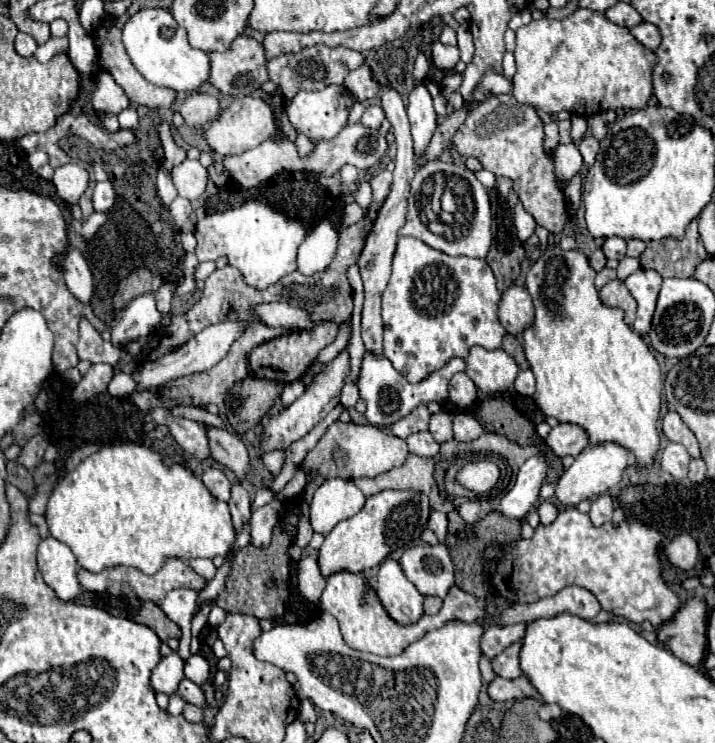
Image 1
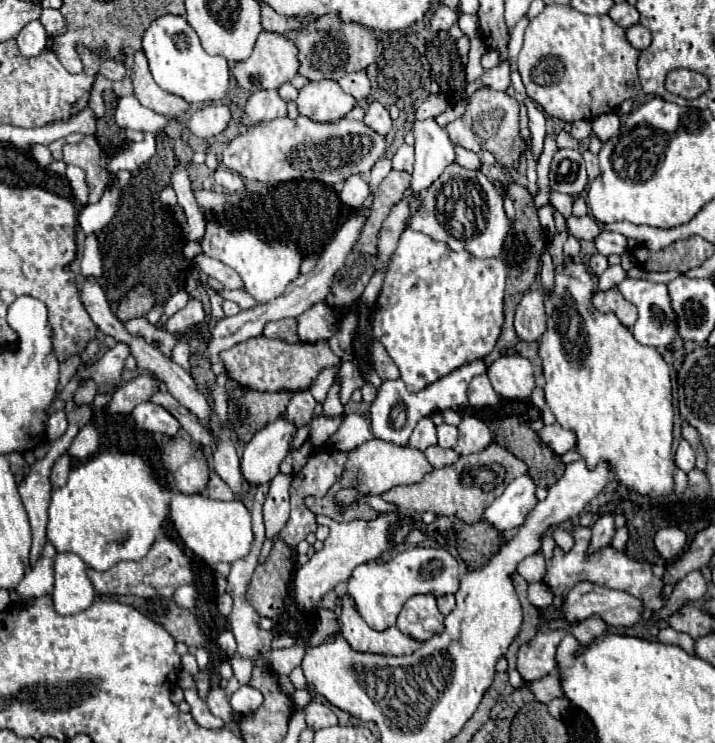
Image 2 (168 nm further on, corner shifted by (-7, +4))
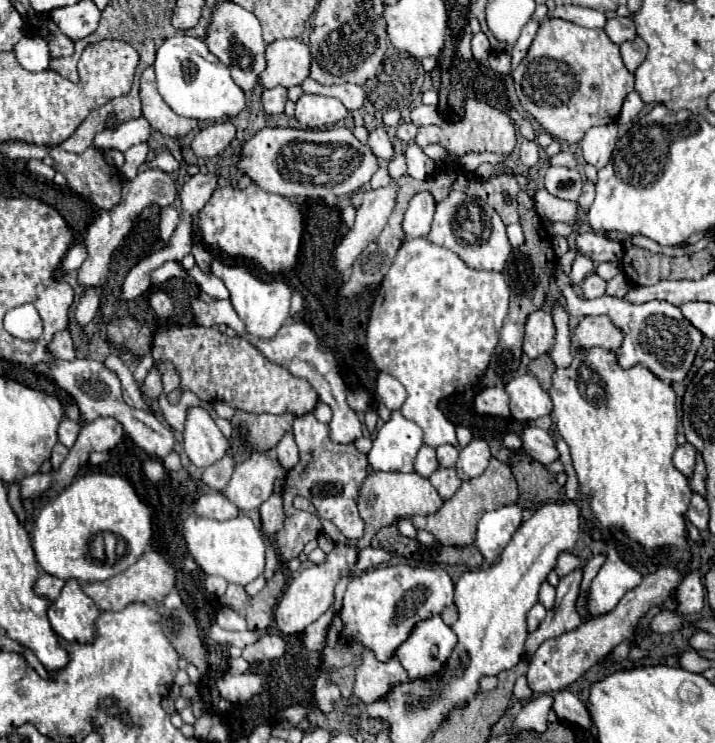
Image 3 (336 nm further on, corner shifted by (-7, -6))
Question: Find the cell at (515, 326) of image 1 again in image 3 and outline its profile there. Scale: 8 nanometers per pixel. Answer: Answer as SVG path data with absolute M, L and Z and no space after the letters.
M543 309L531 313L525 327L523 351L529 355L529 359L537 359L545 353L551 353L553 345L555 345L555 325L551 313Z

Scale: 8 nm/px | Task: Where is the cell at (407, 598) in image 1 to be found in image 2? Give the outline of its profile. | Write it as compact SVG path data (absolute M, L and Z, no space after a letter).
M433 595L409 597L397 617L397 627L403 633L407 633L419 641L429 639L435 633L441 633L443 615L439 613L439 609L435 605L435 597Z

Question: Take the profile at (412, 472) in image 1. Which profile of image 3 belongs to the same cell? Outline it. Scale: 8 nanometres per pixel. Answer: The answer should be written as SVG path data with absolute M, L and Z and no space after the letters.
M491 459L489 467L485 469L483 475L479 475L477 479L471 479L467 483L463 483L459 487L459 491L455 493L455 497L451 497L449 501L443 503L443 507L435 513L435 515L427 515L427 517L415 517L411 519L411 523L417 529L425 529L431 535L435 535L435 539L441 545L451 545L451 547L467 547L475 543L475 531L477 531L477 523L483 517L483 513L505 507L505 505L513 505L517 501L517 483L513 479L511 467L499 459Z

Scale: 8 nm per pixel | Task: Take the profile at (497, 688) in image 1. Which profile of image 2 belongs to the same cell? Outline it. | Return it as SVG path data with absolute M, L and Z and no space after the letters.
M545 675L537 681L531 683L523 683L523 687L527 687L537 701L541 703L549 703L555 697L563 697L563 689L559 685L559 677L557 675Z

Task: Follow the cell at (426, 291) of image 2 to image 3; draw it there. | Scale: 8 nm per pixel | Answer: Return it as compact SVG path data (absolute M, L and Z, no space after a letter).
M417 237L417 239L409 239L401 245L401 249L397 251L397 257L391 265L391 269L387 271L385 279L381 281L379 285L379 291L377 291L377 297L371 305L371 313L369 313L369 321L367 321L367 353L371 355L375 367L383 373L389 373L393 375L405 389L407 389L407 401L403 403L401 407L401 415L413 423L417 423L421 429L423 429L423 443L429 445L429 447L439 447L439 445L445 445L445 443L451 443L453 447L459 449L459 443L457 443L457 437L455 437L455 425L449 423L449 419L441 413L439 409L439 401L453 395L453 393L463 393L467 389L473 389L479 379L483 377L487 365L489 365L489 359L497 347L497 341L499 341L499 331L501 331L501 325L503 325L503 319L507 315L507 305L509 305L509 285L505 283L505 277L497 271L477 271L477 269L471 269L467 267L453 251L445 249L445 247L439 247L423 237Z

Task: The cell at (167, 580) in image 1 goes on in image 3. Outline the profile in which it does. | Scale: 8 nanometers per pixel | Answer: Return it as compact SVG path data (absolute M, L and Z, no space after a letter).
M147 549L133 567L123 573L101 581L101 583L85 583L81 589L95 601L101 611L121 611L129 603L161 603L163 597L175 589L175 569L167 561L167 557L155 549Z

